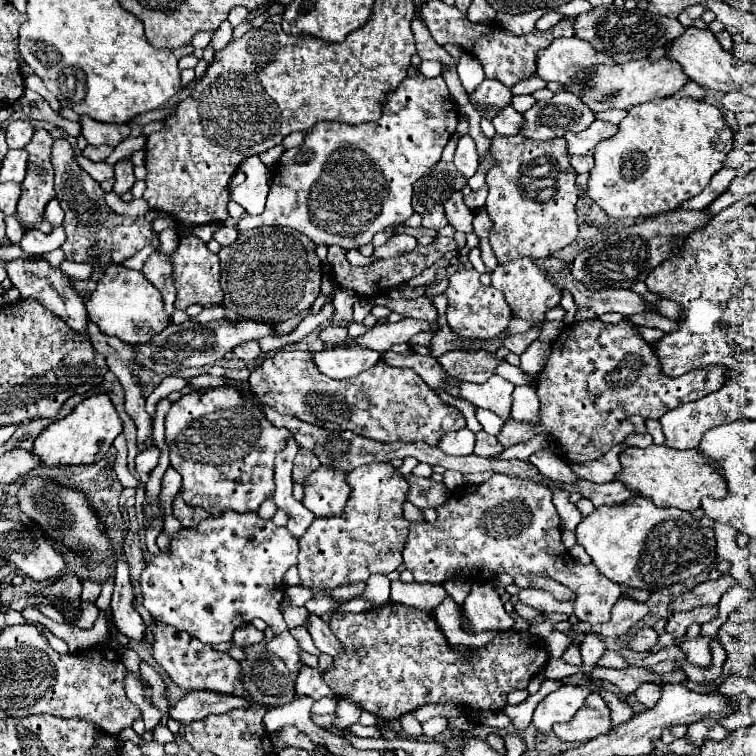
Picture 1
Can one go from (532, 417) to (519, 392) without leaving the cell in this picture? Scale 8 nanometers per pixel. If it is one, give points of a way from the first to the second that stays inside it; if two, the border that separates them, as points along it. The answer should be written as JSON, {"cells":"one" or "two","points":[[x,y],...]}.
{"cells":"one","points":[[524,405]]}

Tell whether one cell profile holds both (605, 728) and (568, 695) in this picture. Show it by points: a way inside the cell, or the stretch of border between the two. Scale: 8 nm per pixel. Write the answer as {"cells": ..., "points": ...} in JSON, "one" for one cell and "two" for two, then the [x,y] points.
{"cells":"two","points":[[553,732],[553,728],[557,724],[568,723],[568,721],[572,720],[572,717],[575,717],[578,709],[584,705],[589,692]]}

